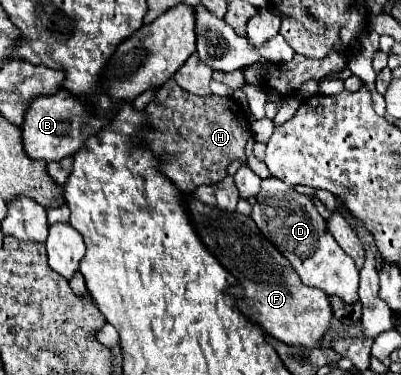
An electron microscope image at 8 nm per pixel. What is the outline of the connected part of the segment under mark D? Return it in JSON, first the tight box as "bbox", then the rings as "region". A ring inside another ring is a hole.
{"bbox":[250,177,358,305],"region":[[[268,177],[260,185],[260,193],[256,195],[250,217],[254,219],[262,235],[270,243],[274,243],[274,247],[290,261],[304,285],[318,287],[328,297],[336,295],[350,305],[358,301],[358,269],[352,257],[348,257],[340,249],[332,233],[328,231],[326,221],[320,217],[308,195],[300,195],[294,187],[276,177]]]}

